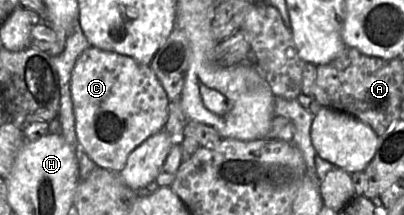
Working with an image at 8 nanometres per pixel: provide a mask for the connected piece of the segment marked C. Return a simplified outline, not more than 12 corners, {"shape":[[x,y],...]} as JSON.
{"shape":[[93,46],[71,76],[75,131],[122,171],[164,129],[149,65]]}

